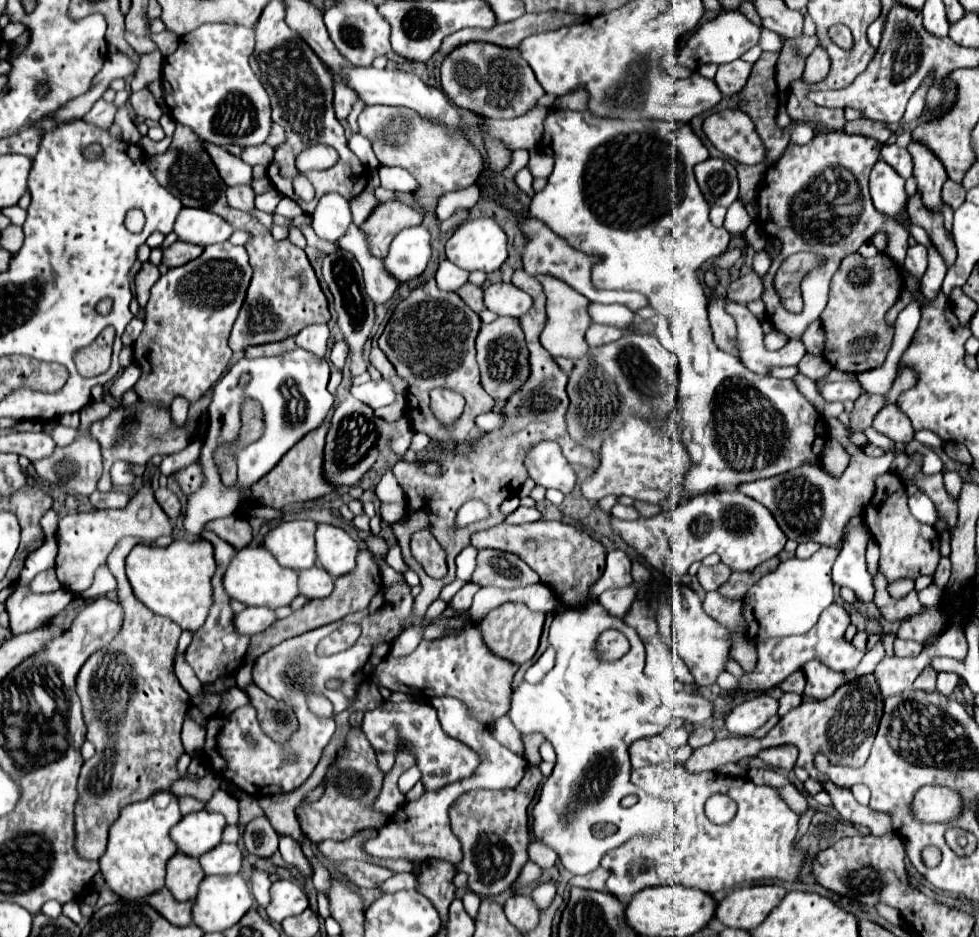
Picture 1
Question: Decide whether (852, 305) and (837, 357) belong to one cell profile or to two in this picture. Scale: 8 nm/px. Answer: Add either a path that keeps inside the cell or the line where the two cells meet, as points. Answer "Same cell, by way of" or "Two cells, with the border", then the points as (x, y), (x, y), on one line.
Same cell, by way of (847, 332)

